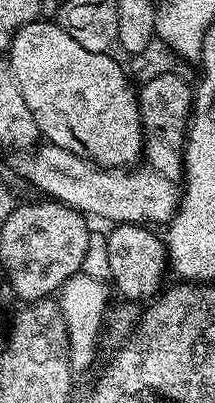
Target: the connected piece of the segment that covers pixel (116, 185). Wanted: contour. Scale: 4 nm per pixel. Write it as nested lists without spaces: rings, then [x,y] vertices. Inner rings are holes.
[[[51,144],[37,145],[31,152],[17,158],[20,158],[16,162],[17,172],[26,181],[46,193],[43,195],[51,201],[79,210],[81,214],[91,216],[93,219],[94,217],[105,218],[108,224],[156,224],[152,222],[167,224],[172,221],[172,217],[176,215],[176,210],[180,206],[181,187],[151,168],[110,170],[96,165],[95,162],[89,162],[82,156],[74,156],[74,152],[66,152],[66,148],[58,148]]]

